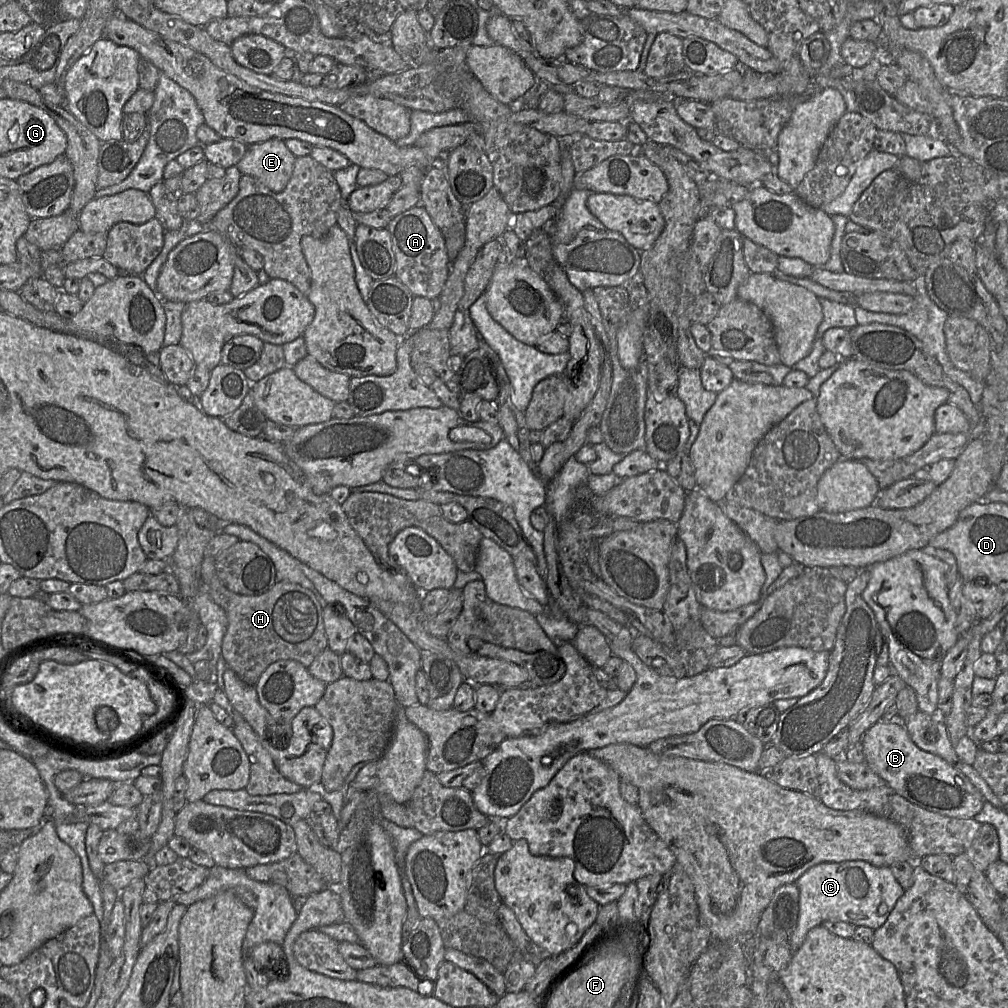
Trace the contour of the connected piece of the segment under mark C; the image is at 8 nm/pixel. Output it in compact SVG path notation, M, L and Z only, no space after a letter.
M863 860L823 862L806 870L795 882L799 891L799 914L790 937L792 953L802 945L807 933L825 921L840 921L852 926L881 927L905 889L889 867L877 867Z

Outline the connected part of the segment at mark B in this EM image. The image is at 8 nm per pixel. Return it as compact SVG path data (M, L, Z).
M878 721L862 736L865 762L885 783L911 803L953 818L973 818L985 799L972 782L941 757L920 749L900 721Z

